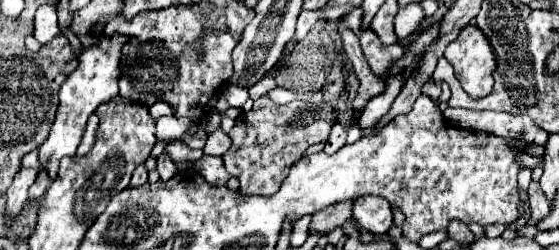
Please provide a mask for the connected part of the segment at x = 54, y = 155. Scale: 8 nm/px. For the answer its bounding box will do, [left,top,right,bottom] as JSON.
[39,35,125,181]

